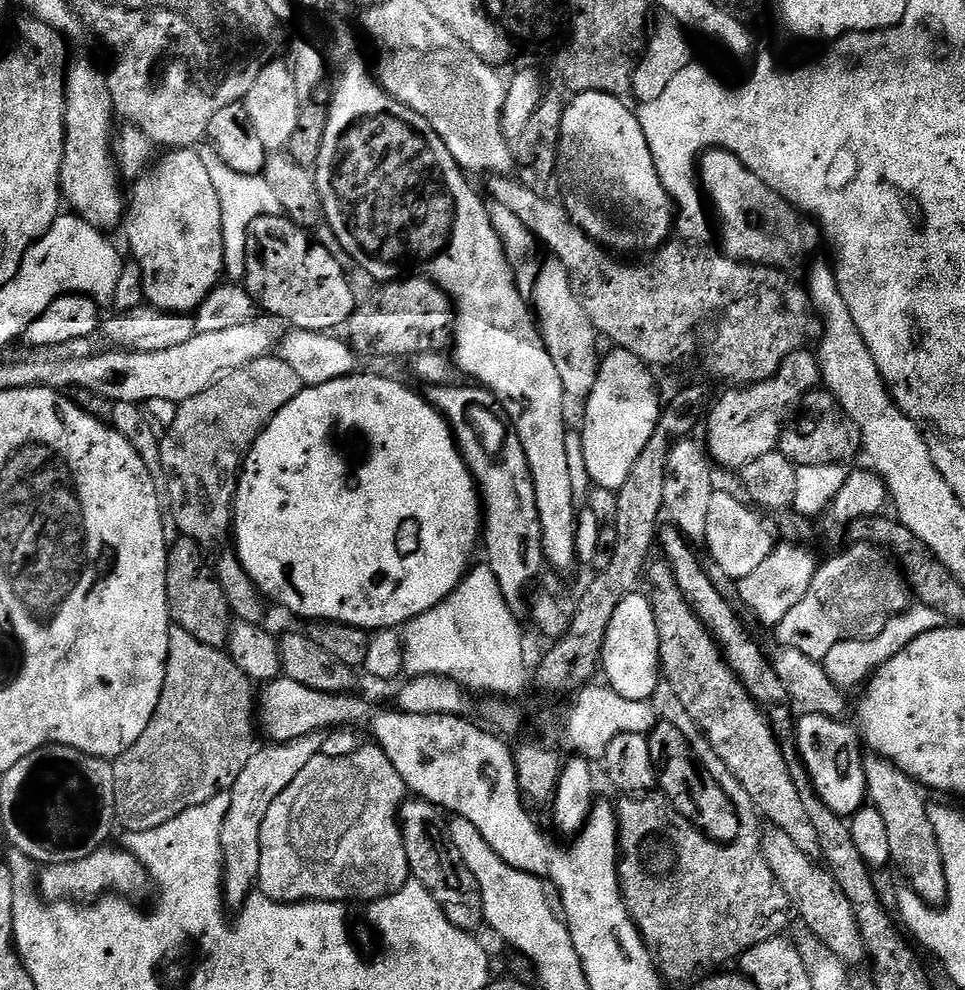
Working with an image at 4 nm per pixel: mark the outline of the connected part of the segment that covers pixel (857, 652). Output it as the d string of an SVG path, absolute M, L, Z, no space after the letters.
M919 602L913 603L905 612L899 612L894 618L890 618L890 622L886 622L886 626L874 639L838 642L838 646L834 646L834 650L830 650L822 661L824 669L840 689L849 690L848 688L856 687L859 689L872 673L886 662L890 662L894 654L906 650L906 646L910 646L914 638L922 638L922 634L930 634L930 630L938 630L945 627L945 624L944 616L938 614L938 610L930 610Z

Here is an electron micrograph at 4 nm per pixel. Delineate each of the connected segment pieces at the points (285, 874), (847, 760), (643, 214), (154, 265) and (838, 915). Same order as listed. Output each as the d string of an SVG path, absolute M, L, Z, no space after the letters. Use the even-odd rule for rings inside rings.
M375 742L365 743L353 756L346 758L326 758L315 756L306 762L302 774L274 798L270 810L266 810L266 822L262 822L262 862L260 863L259 891L279 904L298 904L301 902L349 902L348 900L364 900L371 902L393 896L402 886L408 883L410 873L406 856L406 847L403 845L403 834L400 833L398 813L400 805L406 800L406 789L398 770L394 770L394 762L386 758L386 754Z
M815 714L801 717L796 724L796 751L808 769L812 787L834 814L851 818L859 808L865 807L868 790L860 740L850 725L843 724L843 719Z
M578 92L571 97L568 103L565 103L564 113L562 114L562 126L560 127L560 155L558 157L558 177L560 176L560 184L564 187L564 196L562 195L562 203L564 209L572 215L572 221L580 227L586 235L592 240L596 240L599 244L603 244L605 248L616 254L624 254L620 252L640 252L643 248L647 250L655 250L661 247L660 232L664 236L671 237L674 232L674 210L668 192L662 186L662 182L658 178L658 170L654 166L654 158L650 154L650 146L646 146L646 134L642 134L642 126L640 125L640 117L635 111L632 112L624 105L625 101L619 96L611 96L610 94L602 94L601 92ZM605 200L612 208L603 208L600 203Z
M177 148L163 153L164 157L153 163L151 167L135 177L136 184L130 188L130 203L126 208L126 219L122 225L122 233L128 239L128 248L132 251L131 259L140 265L144 282L144 299L151 307L160 308L164 312L195 313L196 309L209 294L221 283L224 276L224 239L222 238L222 206L218 202L218 190L214 190L214 182L206 166L202 166L202 158L196 148Z
M771 826L763 829L760 852L766 858L766 866L770 866L782 890L786 890L788 903L795 915L796 912L800 915L799 923L813 932L831 952L838 954L842 963L849 966L860 963L863 965L866 960L864 943L858 930L858 922L854 918L854 910L851 909L846 894L842 894L842 886L834 882L827 867L813 857L802 854L802 850L798 850L798 845L787 834L782 834L782 830Z

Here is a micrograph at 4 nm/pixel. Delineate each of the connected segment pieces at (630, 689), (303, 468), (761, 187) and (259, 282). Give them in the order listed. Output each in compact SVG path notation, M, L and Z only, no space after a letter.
M637 590L622 598L618 610L614 610L614 618L610 618L602 657L602 676L605 676L607 687L622 694L622 698L651 701L654 690L662 683L660 639L652 601L642 593Z
M357 374L338 378L334 382L306 386L264 427L263 434L254 441L244 457L236 486L234 505L234 547L240 565L250 574L256 587L269 601L281 604L296 616L305 616L305 621L336 620L339 624L358 626L365 630L381 628L399 629L408 621L426 614L438 606L459 586L469 567L468 559L482 540L482 505L476 483L462 462L456 449L456 437L443 416L428 403L423 395L411 392L396 380L384 376Z
M713 148L705 152L698 161L698 168L702 173L703 187L710 200L712 195L716 212L720 215L721 228L718 232L724 235L723 251L733 260L788 270L791 264L806 259L808 252L819 246L821 229L802 218L785 196L766 186L758 174L751 172L727 148Z
M281 214L263 216L248 228L248 275L246 291L252 297L255 307L269 312L277 321L285 320L293 329L301 332L326 332L343 329L345 322L354 314L358 297L352 293L352 284L344 273L342 265L336 261L334 253L320 244L312 245L305 229L299 228L293 220Z

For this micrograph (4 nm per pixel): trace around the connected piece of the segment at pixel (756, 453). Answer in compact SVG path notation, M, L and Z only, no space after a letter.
M801 350L790 354L790 358L786 358L786 362L782 362L782 366L768 380L728 390L713 406L712 413L706 416L706 451L709 457L719 467L721 464L724 468L739 470L754 462L754 458L777 451L780 432L790 413L808 393L817 391L821 384L819 359L813 353L811 356L808 350Z

